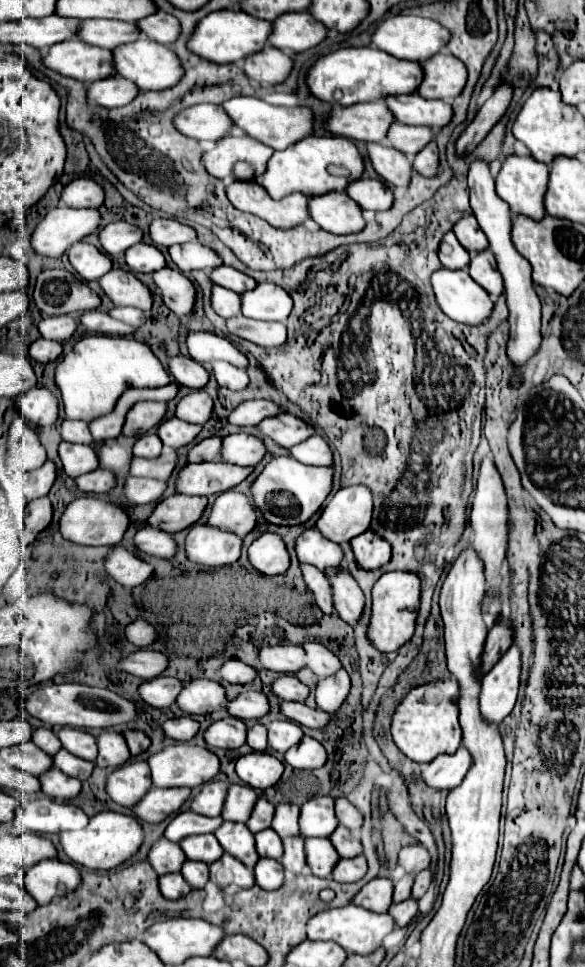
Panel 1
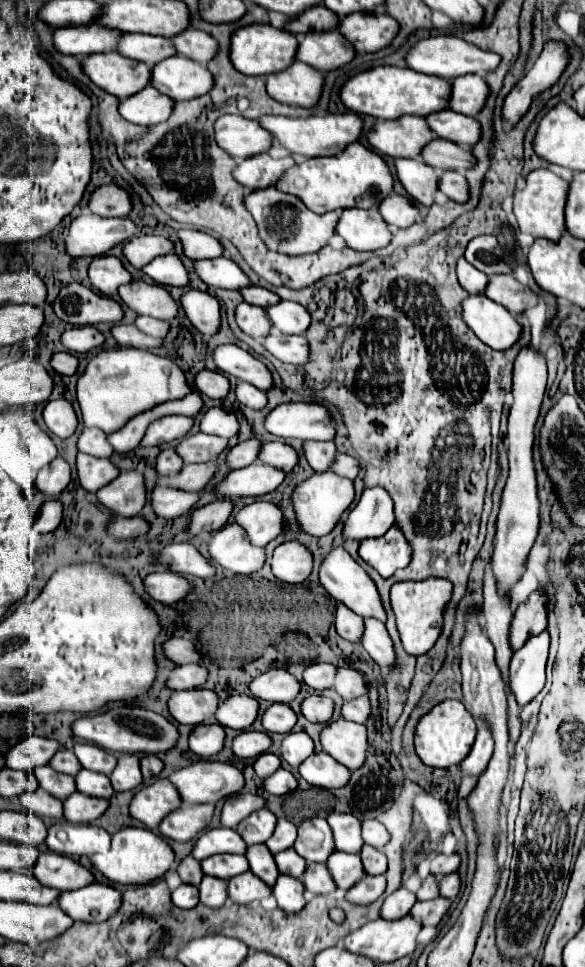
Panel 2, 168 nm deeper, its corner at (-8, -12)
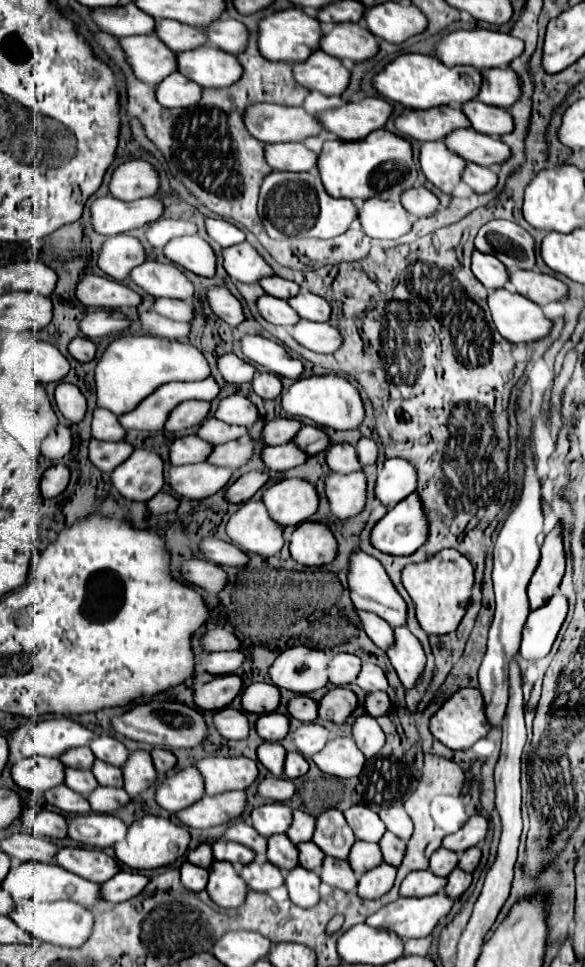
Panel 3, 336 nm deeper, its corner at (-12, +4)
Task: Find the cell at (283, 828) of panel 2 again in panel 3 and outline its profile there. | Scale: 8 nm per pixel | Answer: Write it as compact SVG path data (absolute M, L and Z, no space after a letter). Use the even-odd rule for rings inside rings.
M293 810L293 822L285 834L289 836L289 840L293 844L299 844L299 842L311 840L313 828L315 828L315 818L311 814L301 812L301 810Z

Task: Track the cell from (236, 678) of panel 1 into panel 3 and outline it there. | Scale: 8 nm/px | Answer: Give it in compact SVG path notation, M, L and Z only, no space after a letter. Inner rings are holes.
M297 646L277 656L269 668L269 678L275 686L295 694L309 694L327 684L329 658L313 648Z

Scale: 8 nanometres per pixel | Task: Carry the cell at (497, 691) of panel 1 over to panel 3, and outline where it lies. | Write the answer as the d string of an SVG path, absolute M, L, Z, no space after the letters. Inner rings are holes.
M559 592L541 608L533 610L523 626L519 654L525 660L541 660L551 652L557 632L567 616L567 598Z

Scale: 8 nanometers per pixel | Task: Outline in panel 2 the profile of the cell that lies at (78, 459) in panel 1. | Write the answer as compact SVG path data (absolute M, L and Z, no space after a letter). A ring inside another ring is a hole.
M81 452L77 454L77 472L79 482L87 492L97 492L121 474L121 470L111 460L93 458Z

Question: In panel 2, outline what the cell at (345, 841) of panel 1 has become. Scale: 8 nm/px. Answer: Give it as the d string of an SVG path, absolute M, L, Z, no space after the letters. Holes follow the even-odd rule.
M367 844L361 850L361 860L367 874L385 874L387 870L387 856L381 850L371 848Z

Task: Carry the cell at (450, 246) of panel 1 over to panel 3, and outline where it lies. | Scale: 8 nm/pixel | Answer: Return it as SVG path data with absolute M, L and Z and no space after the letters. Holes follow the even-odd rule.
M475 250L471 256L471 270L473 270L475 278L479 282L483 282L485 288L489 288L489 290L503 288L507 284L505 266L491 254L481 254Z

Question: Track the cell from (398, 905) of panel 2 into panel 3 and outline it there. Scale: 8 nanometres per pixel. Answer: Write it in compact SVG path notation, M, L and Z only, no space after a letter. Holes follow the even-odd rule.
M415 870L411 874L405 876L405 880L399 886L399 894L401 896L427 896L427 894L437 894L439 890L443 890L445 878L435 876L429 870Z

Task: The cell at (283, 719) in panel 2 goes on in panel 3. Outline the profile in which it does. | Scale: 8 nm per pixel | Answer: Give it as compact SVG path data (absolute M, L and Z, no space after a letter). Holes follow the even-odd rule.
M295 694L287 702L287 710L289 710L289 716L293 716L301 722L313 722L317 718L317 702L313 702L305 694Z

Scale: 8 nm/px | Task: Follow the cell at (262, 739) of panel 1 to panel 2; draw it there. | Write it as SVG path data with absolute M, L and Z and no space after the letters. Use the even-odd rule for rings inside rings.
M271 752L261 754L261 756L257 758L257 762L253 764L255 774L257 774L261 780L265 780L267 776L271 776L279 766L281 766L281 760L279 760L275 754L271 754Z

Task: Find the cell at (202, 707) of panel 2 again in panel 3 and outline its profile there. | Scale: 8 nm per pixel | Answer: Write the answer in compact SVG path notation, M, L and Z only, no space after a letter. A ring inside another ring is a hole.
M235 674L215 676L205 684L193 686L193 702L201 710L219 710L225 708L241 690L243 680Z

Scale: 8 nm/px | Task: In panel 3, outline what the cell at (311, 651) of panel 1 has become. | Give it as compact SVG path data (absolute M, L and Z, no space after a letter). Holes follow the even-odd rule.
M363 664L355 684L361 686L365 692L369 692L369 690L387 690L385 672L375 664Z

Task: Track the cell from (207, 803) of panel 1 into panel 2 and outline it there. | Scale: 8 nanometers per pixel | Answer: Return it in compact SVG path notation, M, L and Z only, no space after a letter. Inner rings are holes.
M233 794L223 804L221 824L235 830L241 820L245 820L251 812L257 812L259 808L265 808L265 806L267 806L267 800L259 794Z

